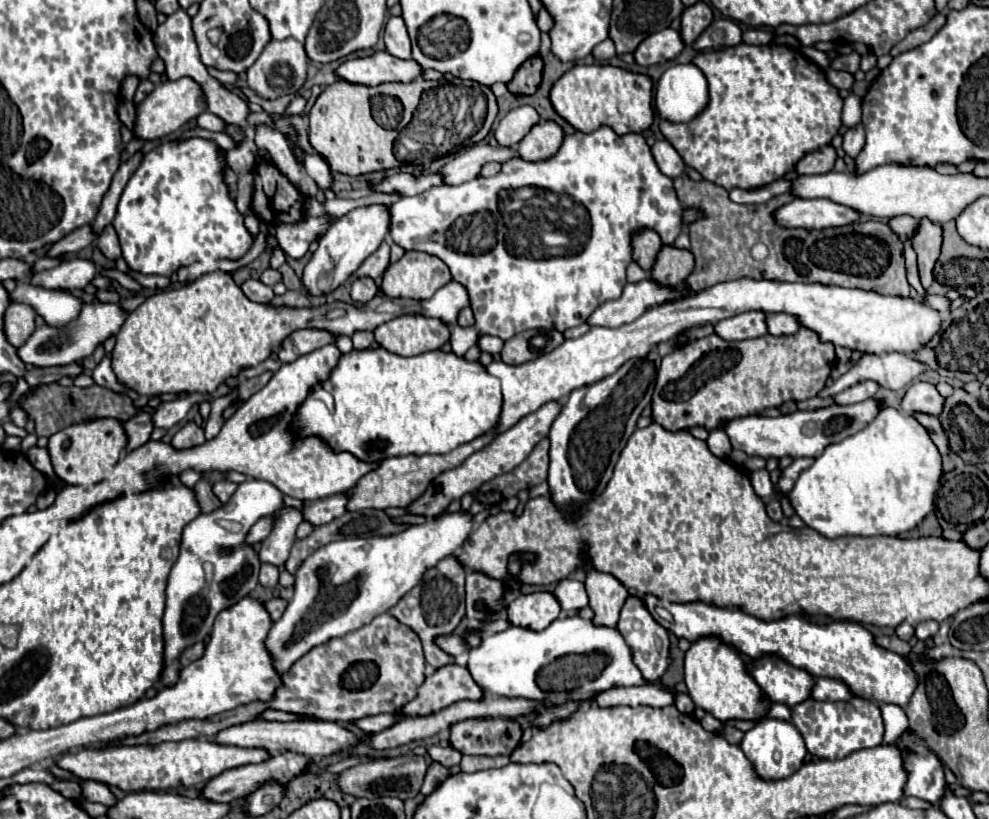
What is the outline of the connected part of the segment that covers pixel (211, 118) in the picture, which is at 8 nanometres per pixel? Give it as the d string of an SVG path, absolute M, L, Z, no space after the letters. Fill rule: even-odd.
M203 112L199 120L201 120L201 128L205 128L205 130L223 132L223 126L225 126L225 122L223 122L221 118L217 118L215 114L211 114L211 112ZM203 122L205 122L205 124L203 124Z

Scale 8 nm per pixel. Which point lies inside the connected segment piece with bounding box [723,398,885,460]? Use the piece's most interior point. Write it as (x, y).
(799, 434)

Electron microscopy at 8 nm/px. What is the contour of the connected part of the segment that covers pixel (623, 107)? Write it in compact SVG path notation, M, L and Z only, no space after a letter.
M583 64L567 70L551 88L551 102L559 116L563 116L573 128L581 132L595 132L601 124L609 124L619 136L635 132L641 134L653 126L655 110L653 110L653 80L647 74L637 74L625 68L617 68L611 64Z

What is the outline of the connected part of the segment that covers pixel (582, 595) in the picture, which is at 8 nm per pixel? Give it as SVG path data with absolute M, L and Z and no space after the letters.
M569 578L561 580L553 594L559 600L563 610L577 610L577 608L585 608L589 604L585 586L579 580L569 580Z

